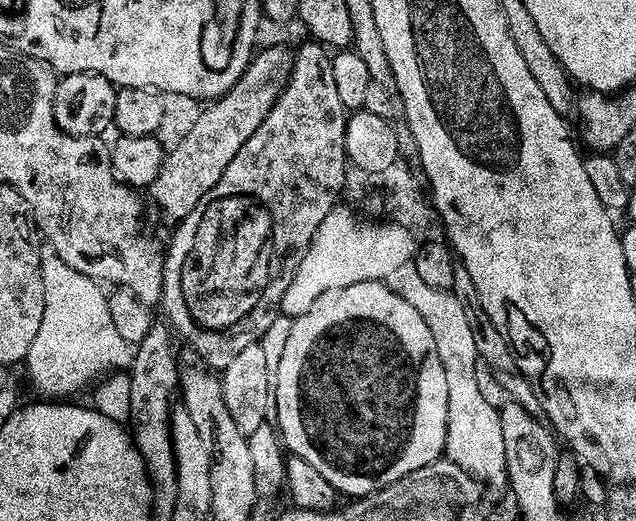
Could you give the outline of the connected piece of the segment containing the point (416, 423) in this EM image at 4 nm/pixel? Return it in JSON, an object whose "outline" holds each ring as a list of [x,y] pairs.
{"outline":[[[387,282],[358,284],[326,293],[314,302],[310,313],[294,322],[282,363],[274,374],[274,419],[285,448],[292,455],[302,457],[302,461],[318,469],[341,496],[374,495],[377,491],[393,487],[416,471],[423,471],[426,465],[437,462],[445,454],[448,435],[446,369],[442,357],[438,357],[438,345],[434,345],[434,333],[430,333],[430,325],[426,325],[422,313],[418,313],[414,305],[402,301],[402,297],[398,297],[398,293],[394,293]]]}

